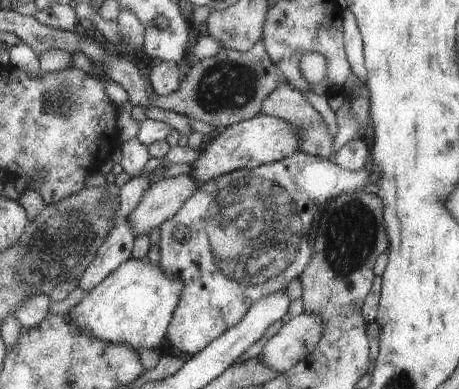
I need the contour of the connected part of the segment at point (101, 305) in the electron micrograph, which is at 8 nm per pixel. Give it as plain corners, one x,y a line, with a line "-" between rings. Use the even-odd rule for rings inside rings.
130,258
114,273
69,311
72,321
82,333
90,333
100,341
128,345
140,349
158,349
167,329
174,319
175,310
183,296
184,283
179,277
170,277
158,263
152,265
148,258

